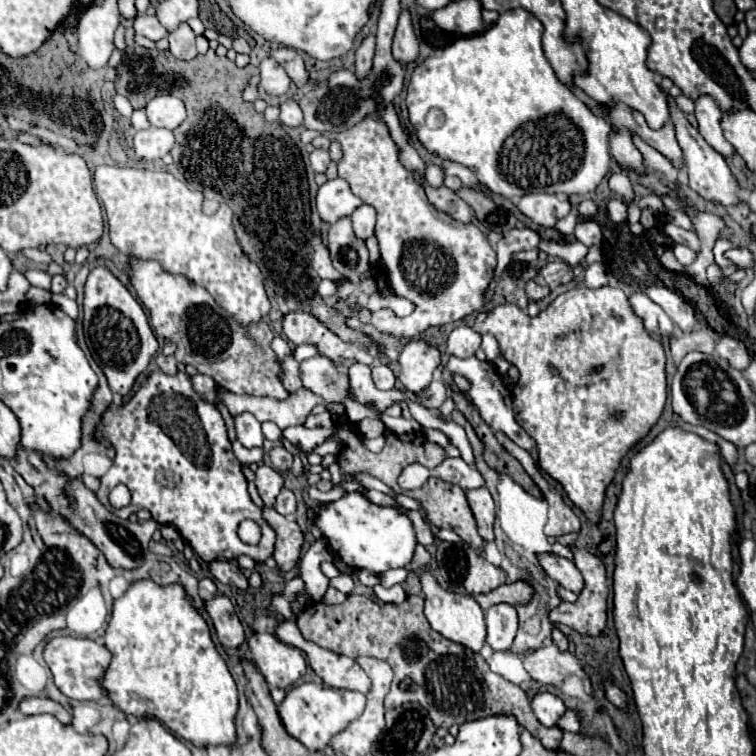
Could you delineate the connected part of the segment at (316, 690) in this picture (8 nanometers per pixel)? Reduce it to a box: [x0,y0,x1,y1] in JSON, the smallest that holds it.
[277,682,365,750]

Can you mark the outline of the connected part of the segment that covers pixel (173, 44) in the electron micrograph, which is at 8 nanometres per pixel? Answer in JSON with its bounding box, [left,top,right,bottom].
[169,22,197,60]

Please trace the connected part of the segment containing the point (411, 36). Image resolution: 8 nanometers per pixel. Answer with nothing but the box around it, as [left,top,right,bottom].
[393,10,419,64]

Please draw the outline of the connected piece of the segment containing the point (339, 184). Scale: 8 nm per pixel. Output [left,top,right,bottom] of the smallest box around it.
[317,178,363,224]

